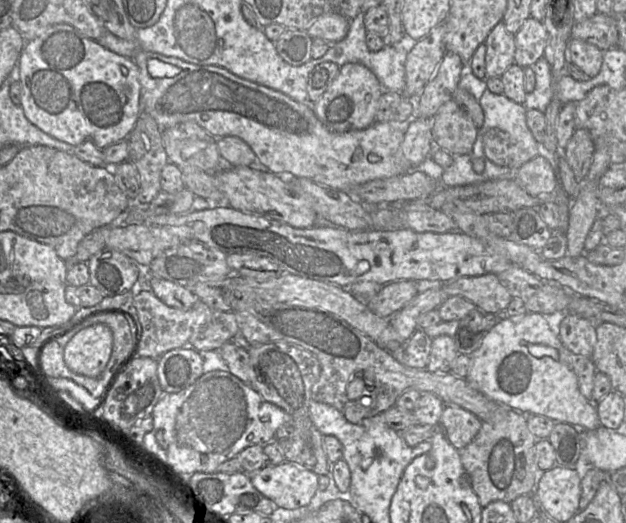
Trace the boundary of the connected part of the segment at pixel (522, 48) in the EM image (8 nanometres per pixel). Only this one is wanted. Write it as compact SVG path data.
M530 16L514 37L516 46L514 61L519 66L531 66L544 57L547 31L542 21Z

